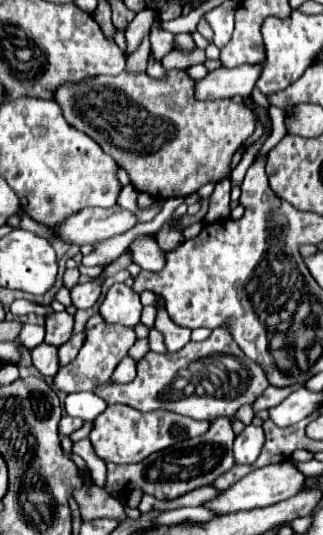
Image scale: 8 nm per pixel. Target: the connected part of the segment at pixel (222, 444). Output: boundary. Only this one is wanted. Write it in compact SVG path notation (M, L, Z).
M220 417L220 419L212 421L206 435L184 441L184 447L172 445L168 449L152 453L150 457L146 457L140 463L134 463L132 467L108 463L104 491L142 489L144 493L164 501L164 499L176 499L176 497L180 497L188 491L194 491L198 487L208 487L208 485L212 485L214 479L218 479L222 473L226 473L234 465L232 441L234 441L232 423L228 417Z

